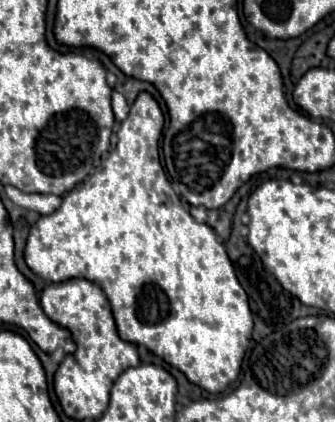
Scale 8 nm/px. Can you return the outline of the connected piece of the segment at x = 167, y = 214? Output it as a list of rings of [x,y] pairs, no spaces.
[[[141,92],[117,130],[115,148],[91,182],[65,194],[59,210],[41,216],[31,226],[25,244],[25,264],[47,282],[85,278],[97,284],[111,304],[121,340],[145,346],[157,358],[181,370],[191,384],[211,394],[221,394],[239,376],[251,340],[253,316],[225,246],[217,242],[213,228],[191,218],[169,186],[159,162],[161,130],[163,112],[159,104],[151,94]]]

